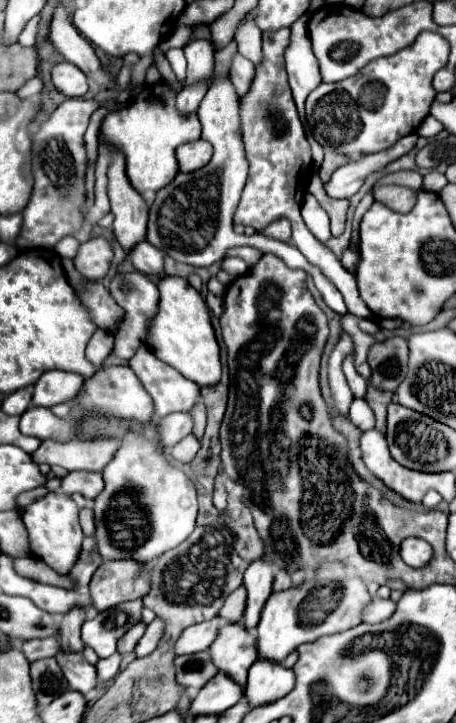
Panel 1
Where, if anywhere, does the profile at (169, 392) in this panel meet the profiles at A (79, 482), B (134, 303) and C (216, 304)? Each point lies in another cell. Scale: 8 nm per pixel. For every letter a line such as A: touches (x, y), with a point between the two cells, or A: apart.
A: apart
B: touches (137, 350)
C: apart

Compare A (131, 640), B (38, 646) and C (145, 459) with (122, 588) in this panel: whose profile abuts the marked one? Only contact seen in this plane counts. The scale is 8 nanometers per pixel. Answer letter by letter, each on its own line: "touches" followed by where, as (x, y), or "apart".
A: apart
B: apart
C: touches (128, 558)

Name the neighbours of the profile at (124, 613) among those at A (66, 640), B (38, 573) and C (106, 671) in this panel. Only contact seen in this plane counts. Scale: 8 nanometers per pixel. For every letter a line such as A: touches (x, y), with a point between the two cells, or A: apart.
A: touches (80, 632)
B: apart
C: touches (109, 656)

